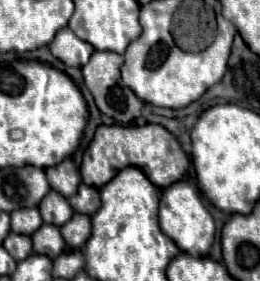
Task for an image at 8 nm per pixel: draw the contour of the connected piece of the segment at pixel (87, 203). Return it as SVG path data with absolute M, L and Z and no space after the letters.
M81 183L81 187L77 187L77 193L69 197L69 203L77 213L93 215L97 211L97 207L101 205L99 191L95 187L89 187L89 185Z

